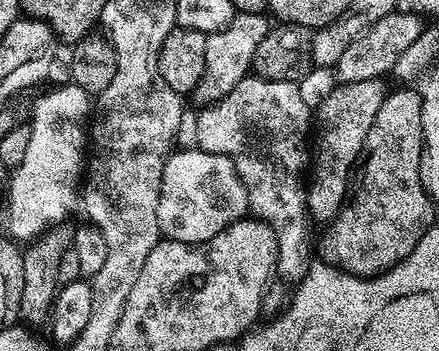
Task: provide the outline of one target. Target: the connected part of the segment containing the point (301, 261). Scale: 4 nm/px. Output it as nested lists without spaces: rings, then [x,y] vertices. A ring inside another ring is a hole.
[[[247,75],[240,83],[236,83],[236,87],[232,87],[232,91],[228,91],[228,95],[224,95],[219,101],[207,104],[205,107],[197,110],[198,118],[196,119],[196,146],[199,149],[215,153],[216,155],[224,155],[230,157],[232,163],[236,167],[236,171],[240,175],[240,179],[246,185],[246,194],[248,195],[248,203],[250,204],[249,212],[255,218],[264,223],[268,223],[272,227],[272,231],[276,235],[276,243],[278,244],[278,263],[277,268],[280,273],[286,277],[294,277],[293,279],[301,279],[306,274],[306,268],[309,267],[312,260],[312,241],[310,245],[310,229],[312,221],[307,216],[306,194],[304,189],[304,175],[302,179],[302,168],[304,170],[308,165],[308,153],[306,157],[306,136],[312,133],[312,110],[306,106],[304,99],[300,99],[300,91],[297,84],[293,81],[269,81],[257,75]]]

